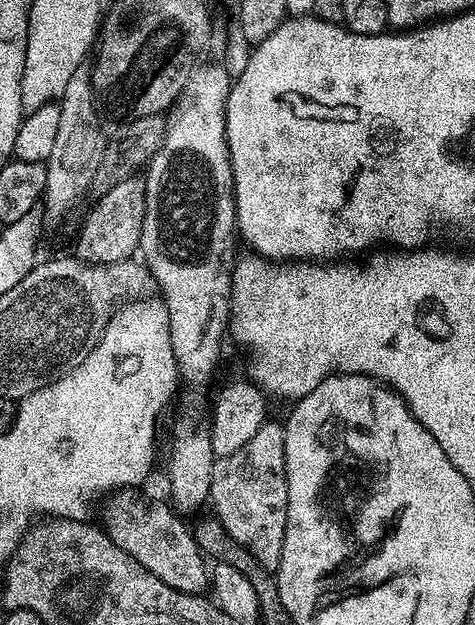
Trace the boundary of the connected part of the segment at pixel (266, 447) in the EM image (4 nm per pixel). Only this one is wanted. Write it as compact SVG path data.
M269 420L230 456L217 458L210 484L210 506L226 532L262 564L275 572L282 560L282 540L286 536L286 436L283 425Z

